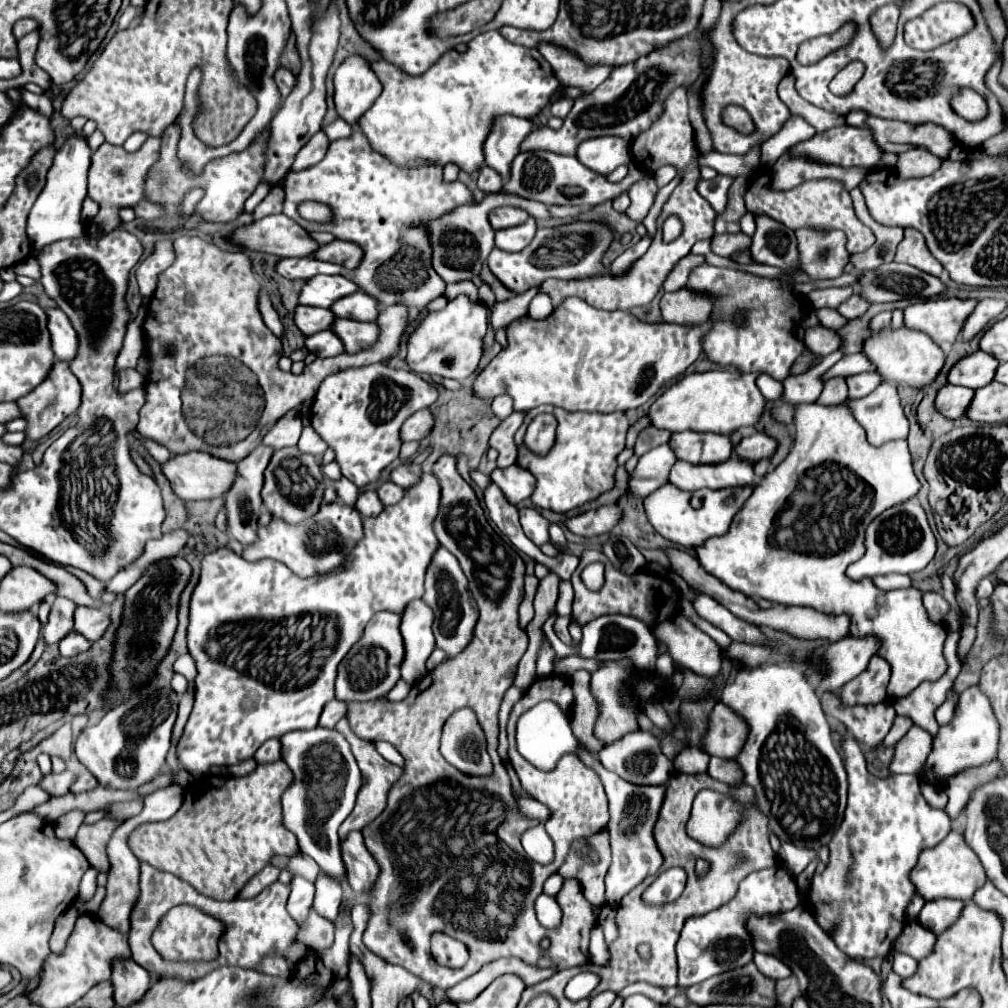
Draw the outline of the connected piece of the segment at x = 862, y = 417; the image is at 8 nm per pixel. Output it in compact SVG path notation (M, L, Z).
M884 381L868 397L846 399L842 405L846 405L854 419L864 427L868 443L878 447L890 439L908 439L910 423L904 415L894 383Z

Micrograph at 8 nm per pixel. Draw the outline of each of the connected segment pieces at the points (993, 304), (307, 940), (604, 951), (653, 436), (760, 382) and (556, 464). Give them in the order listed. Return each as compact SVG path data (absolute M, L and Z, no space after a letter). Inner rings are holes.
M982 299L976 305L976 309L972 311L972 315L966 319L966 323L962 327L962 339L970 341L972 337L976 337L1004 309L1006 309L1006 301L1002 301L1002 299Z
M312 911L304 925L299 926L296 942L310 945L312 949L324 949L324 945L334 943L334 925Z
M592 933L590 935L590 961L592 963L604 963L608 959L608 947L604 943L602 933Z
M648 427L644 429L644 433L638 435L638 441L636 441L636 447L634 447L634 455L636 457L642 457L648 449L654 449L662 443L668 443L670 441L670 431L664 431L664 429L656 429L656 427Z
M762 373L762 375L756 379L756 385L758 385L758 389L762 391L762 395L764 395L768 401L780 401L780 399L782 399L784 387L782 387L780 381L770 379L770 375L764 375L764 373Z
M564 411L564 439L558 439L552 451L544 457L524 447L522 439L528 425L530 425L530 419L524 421L524 425L518 429L514 437L516 445L520 447L516 463L528 469L538 481L536 491L532 495L532 501L536 507L552 509L556 513L566 513L576 507L582 507L592 499L598 499L602 493L614 487L614 481L616 481L614 475L618 469L616 457L626 447L626 431L630 427L630 421L622 411L610 413L610 415Z

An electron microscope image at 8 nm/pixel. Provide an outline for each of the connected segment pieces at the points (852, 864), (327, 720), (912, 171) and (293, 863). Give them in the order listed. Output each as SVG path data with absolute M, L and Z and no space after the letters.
M842 723L836 725L838 735L842 737L842 751L846 759L848 771L848 807L846 817L838 831L834 833L830 847L830 863L826 871L814 875L812 891L808 903L812 903L814 917L822 929L834 927L832 939L842 953L852 959L872 959L872 957L886 957L896 937L902 933L906 925L906 909L916 895L916 887L910 879L910 871L918 863L918 855L924 849L936 847L952 829L950 817L942 809L934 809L926 803L920 791L918 775L890 775L890 779L878 779L868 773L864 755L856 739L852 739Z
M332 699L330 703L326 703L322 715L320 715L320 725L322 727L336 727L336 723L346 717L346 703Z
M910 149L898 155L898 163L895 169L899 177L926 177L932 175L936 169L940 169L942 159L938 155L922 151L922 149Z
M302 853L290 857L286 869L288 869L292 875L302 875L304 879L308 879L308 881L312 881L312 883L314 883L316 877L320 875L320 867L314 863L314 859L310 859L308 855L302 855Z

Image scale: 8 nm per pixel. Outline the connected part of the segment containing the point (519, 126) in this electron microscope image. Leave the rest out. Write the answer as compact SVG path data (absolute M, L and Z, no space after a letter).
M502 115L494 119L490 135L484 143L484 157L490 167L494 167L502 179L508 179L510 175L510 163L518 155L520 143L524 137L534 129L534 125L528 119Z

